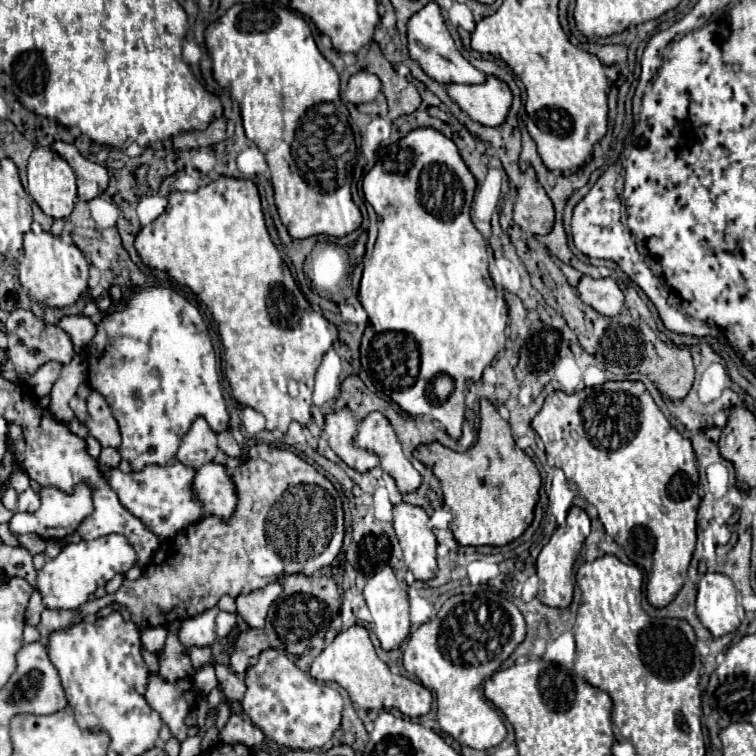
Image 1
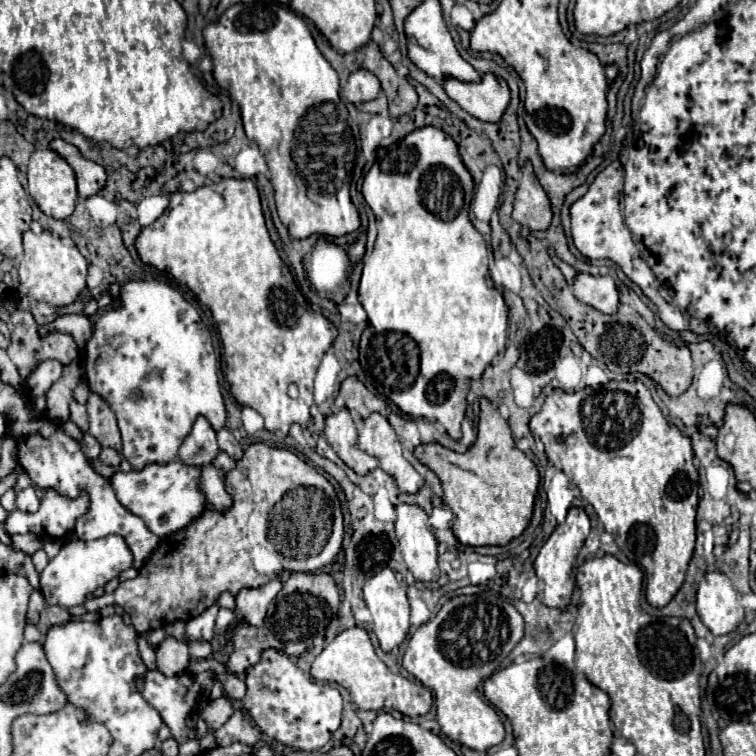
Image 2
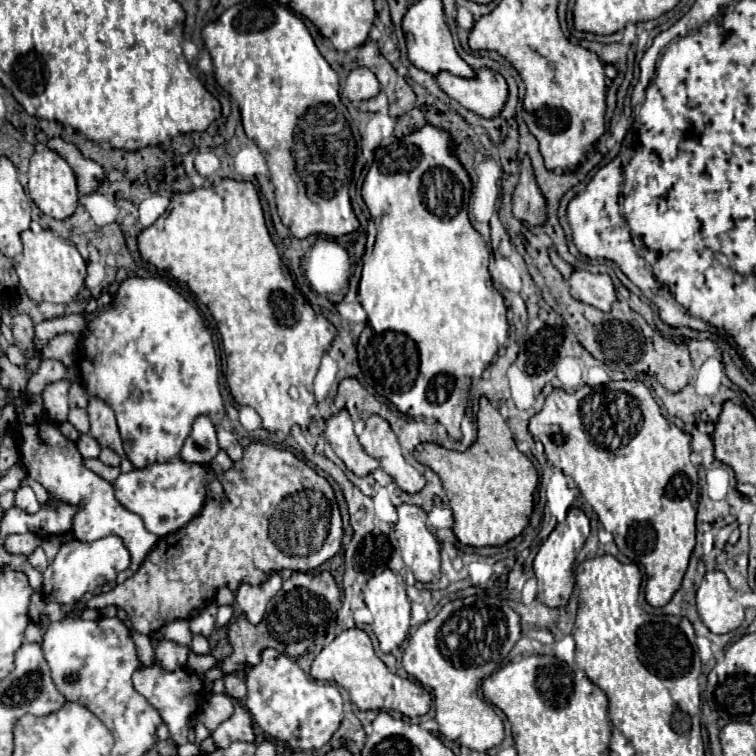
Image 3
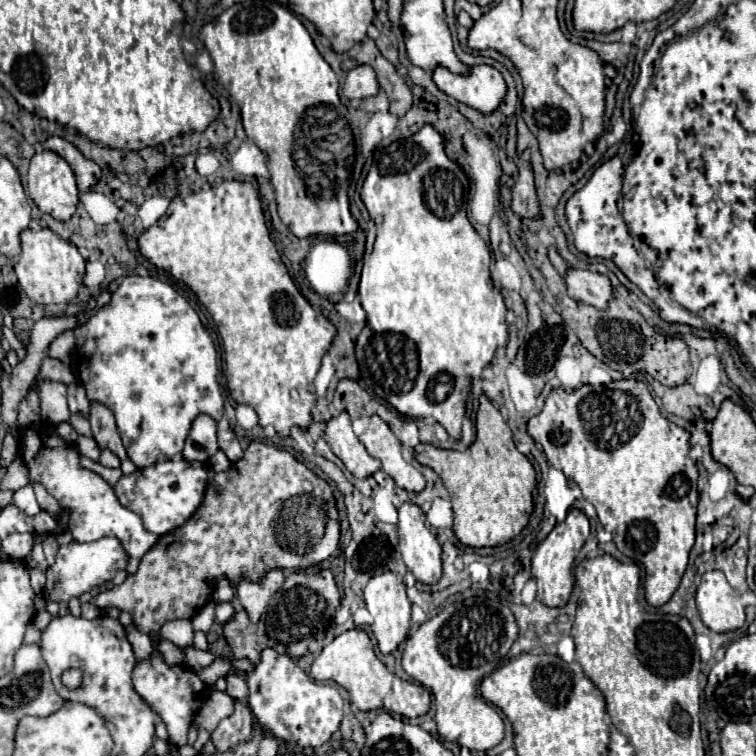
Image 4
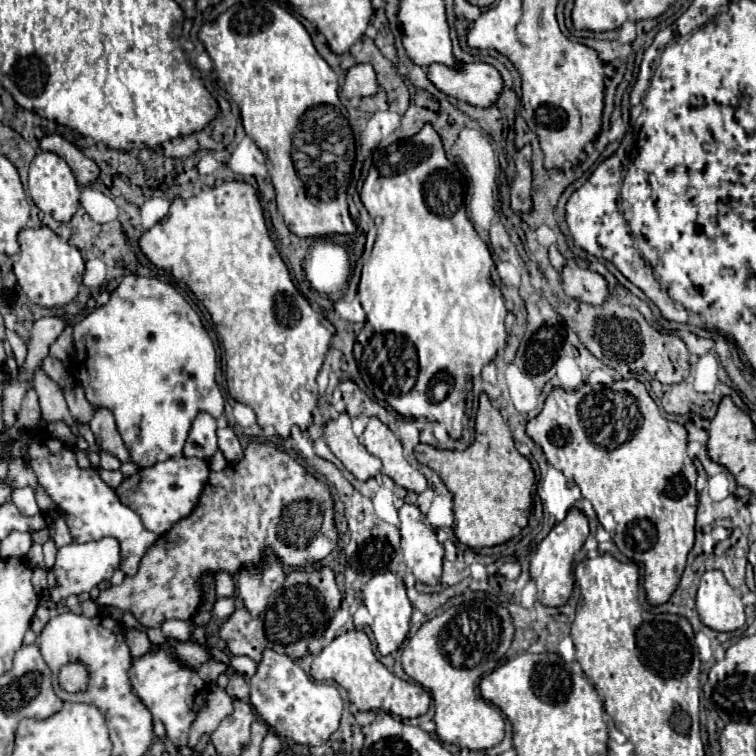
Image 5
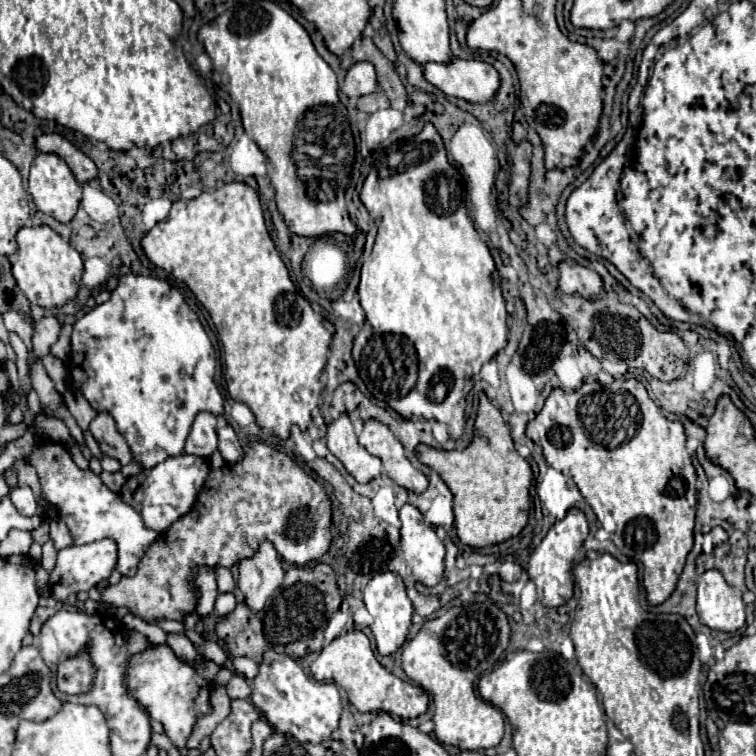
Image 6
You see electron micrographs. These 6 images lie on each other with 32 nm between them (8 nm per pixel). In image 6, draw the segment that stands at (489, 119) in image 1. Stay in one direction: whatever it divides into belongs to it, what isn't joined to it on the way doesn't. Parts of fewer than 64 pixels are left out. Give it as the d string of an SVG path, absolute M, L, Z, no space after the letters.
M454 58L452 64L432 62L424 66L424 76L446 96L474 104L490 102L500 88L500 76L494 66L476 60Z

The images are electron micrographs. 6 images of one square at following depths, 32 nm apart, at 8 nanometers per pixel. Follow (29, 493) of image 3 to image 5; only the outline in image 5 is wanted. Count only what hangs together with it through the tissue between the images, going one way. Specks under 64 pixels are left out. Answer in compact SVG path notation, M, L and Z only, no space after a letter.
M30 486L26 488L18 488L12 492L12 502L14 506L26 514L26 516L34 516L34 514L40 514L40 508L36 504L36 498L34 498L34 490Z

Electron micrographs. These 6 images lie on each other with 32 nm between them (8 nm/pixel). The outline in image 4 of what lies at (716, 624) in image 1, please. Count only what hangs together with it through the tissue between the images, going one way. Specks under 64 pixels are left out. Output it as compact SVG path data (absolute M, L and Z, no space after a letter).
M720 570L702 576L696 592L696 606L702 622L712 632L732 632L744 624L744 606L740 604L738 592Z

